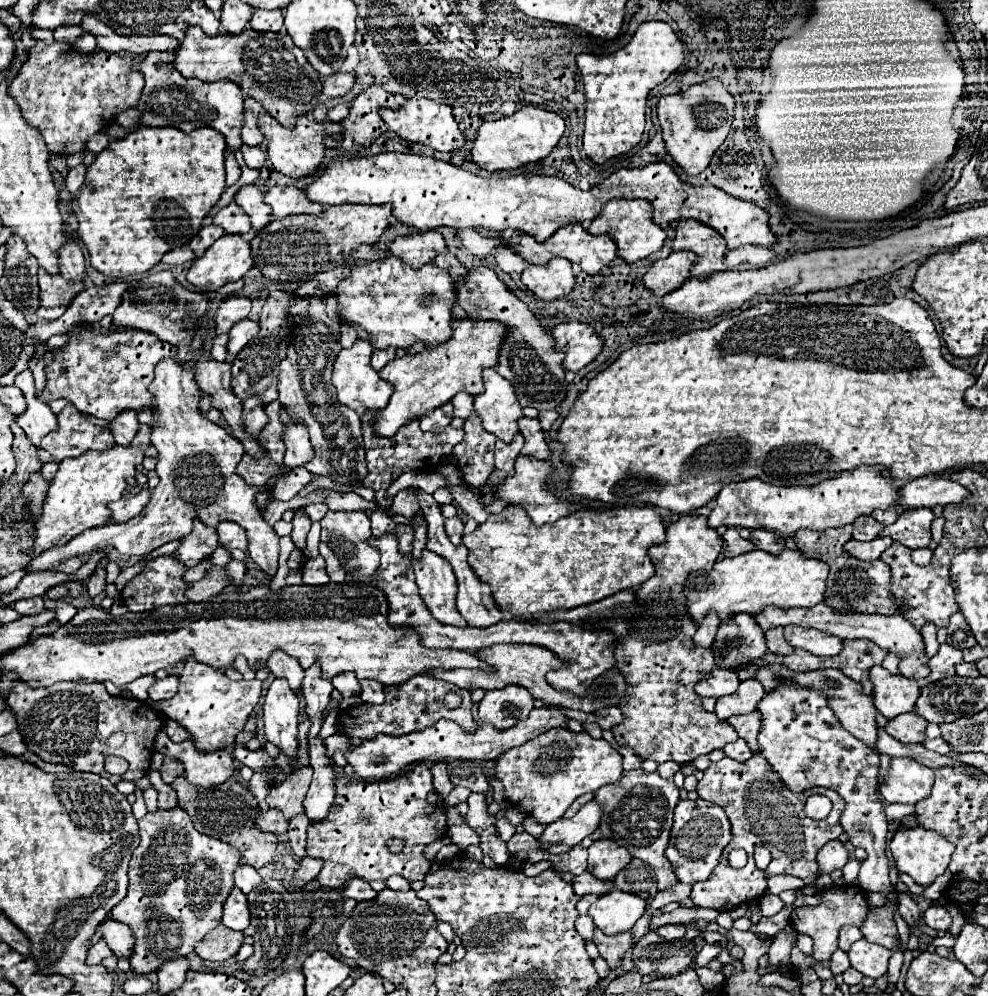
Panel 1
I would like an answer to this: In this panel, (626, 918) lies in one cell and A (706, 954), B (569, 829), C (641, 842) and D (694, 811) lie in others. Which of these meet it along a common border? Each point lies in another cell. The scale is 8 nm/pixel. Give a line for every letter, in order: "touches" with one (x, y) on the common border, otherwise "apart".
A: apart
B: apart
C: apart
D: apart

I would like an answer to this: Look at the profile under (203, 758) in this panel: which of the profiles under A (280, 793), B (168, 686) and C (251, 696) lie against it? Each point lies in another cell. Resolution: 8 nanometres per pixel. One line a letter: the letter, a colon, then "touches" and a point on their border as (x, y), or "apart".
A: apart
B: apart
C: touches (206, 751)

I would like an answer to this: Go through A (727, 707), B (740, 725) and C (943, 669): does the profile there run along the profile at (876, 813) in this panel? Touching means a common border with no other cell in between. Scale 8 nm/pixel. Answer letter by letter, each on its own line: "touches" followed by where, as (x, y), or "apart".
A: touches (760, 700)
B: touches (759, 728)
C: apart

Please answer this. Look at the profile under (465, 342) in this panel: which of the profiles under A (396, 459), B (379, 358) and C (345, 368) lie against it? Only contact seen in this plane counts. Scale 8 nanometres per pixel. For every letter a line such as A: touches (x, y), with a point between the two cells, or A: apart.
A: touches (387, 436)
B: touches (386, 364)
C: touches (390, 396)

